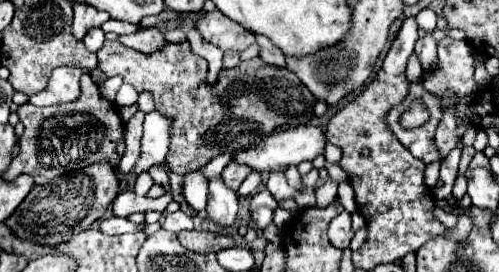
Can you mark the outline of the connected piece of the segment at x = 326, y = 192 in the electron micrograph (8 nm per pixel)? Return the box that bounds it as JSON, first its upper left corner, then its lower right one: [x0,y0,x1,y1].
[315,168,337,208]

